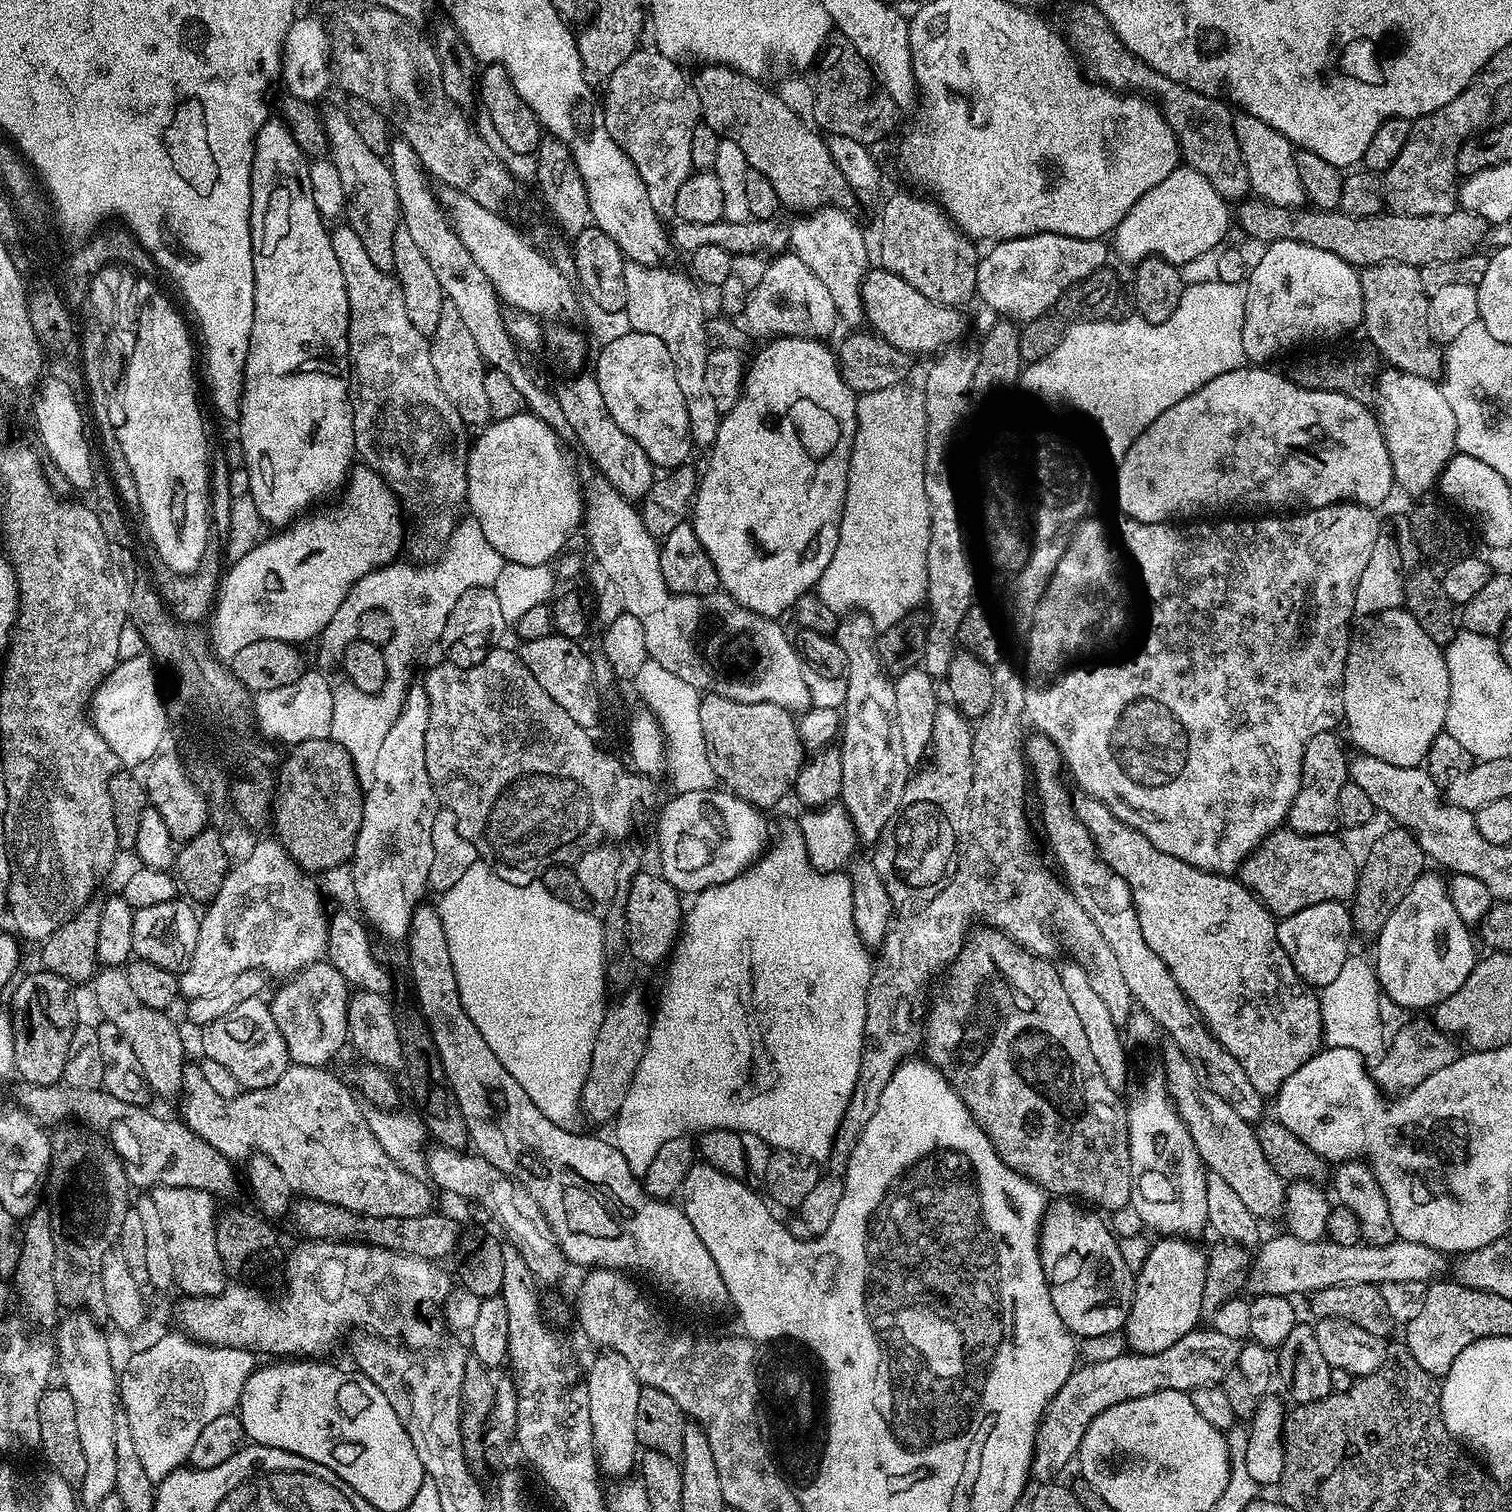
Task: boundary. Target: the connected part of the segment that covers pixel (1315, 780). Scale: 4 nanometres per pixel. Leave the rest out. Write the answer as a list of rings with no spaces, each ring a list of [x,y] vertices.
[[[1335,731],[1314,734],[1304,744],[1302,770],[1298,794],[1288,811],[1287,827],[1307,836],[1327,836],[1337,831],[1340,824],[1338,794],[1350,780],[1350,756],[1344,753],[1344,744]]]

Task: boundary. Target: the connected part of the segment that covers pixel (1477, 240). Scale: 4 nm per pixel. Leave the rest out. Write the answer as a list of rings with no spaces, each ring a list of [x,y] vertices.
[[[1248,198],[1239,205],[1240,226],[1250,236],[1263,242],[1293,240],[1326,250],[1342,258],[1353,268],[1363,270],[1369,264],[1409,264],[1421,270],[1430,264],[1457,260],[1473,255],[1490,232],[1490,224],[1478,214],[1457,210],[1445,216],[1410,216],[1381,214],[1347,216],[1339,210],[1297,210],[1274,206],[1268,200]]]

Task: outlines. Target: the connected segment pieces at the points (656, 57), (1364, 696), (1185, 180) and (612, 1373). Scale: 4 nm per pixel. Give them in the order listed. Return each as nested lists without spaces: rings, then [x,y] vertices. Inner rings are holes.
[[[637,50],[607,77],[606,84],[608,93],[604,100],[602,96],[604,126],[638,170],[656,213],[662,218],[671,217],[676,210],[678,190],[694,171],[690,162],[690,134],[694,134],[694,126],[701,123],[702,117],[693,81],[684,77],[683,70],[670,57],[660,52]]]
[[[1403,606],[1382,610],[1372,616],[1366,625],[1368,625],[1368,629],[1357,640],[1355,637],[1348,646],[1348,657],[1344,667],[1343,723],[1345,725],[1348,724],[1348,732],[1352,735],[1353,742],[1360,747],[1357,749],[1363,755],[1373,756],[1382,762],[1390,762],[1394,766],[1402,766],[1403,768],[1414,768],[1423,765],[1430,750],[1430,742],[1434,742],[1434,738],[1438,738],[1438,734],[1444,731],[1446,710],[1450,702],[1450,674],[1448,673],[1448,663],[1444,661],[1445,649],[1441,645],[1436,644],[1434,638],[1430,638],[1430,634],[1426,634],[1426,630],[1422,630],[1422,626],[1418,626],[1418,618],[1414,618],[1414,614],[1410,614],[1407,608]]]
[[[1190,166],[1175,168],[1169,176],[1162,178],[1162,182],[1158,182],[1158,186],[1146,190],[1146,194],[1142,194],[1142,198],[1134,202],[1130,214],[1126,214],[1126,218],[1122,218],[1120,225],[1114,229],[1115,255],[1117,252],[1129,266],[1139,264],[1145,256],[1160,256],[1169,260],[1171,264],[1184,265],[1198,258],[1200,254],[1212,250],[1214,246],[1225,243],[1224,235],[1228,232],[1228,208],[1229,205],[1218,194],[1218,190],[1210,186],[1205,176],[1198,174]]]
[[[604,1350],[599,1354],[601,1356],[589,1366],[588,1376],[586,1372],[592,1443],[596,1446],[598,1468],[605,1477],[628,1478],[637,1467],[638,1453],[641,1451],[636,1440],[634,1417],[638,1415],[638,1394],[642,1385],[630,1362],[626,1362],[622,1354],[611,1350]]]

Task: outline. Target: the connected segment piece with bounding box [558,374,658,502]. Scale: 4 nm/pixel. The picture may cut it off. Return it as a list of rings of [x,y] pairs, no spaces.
[[[584,375],[569,379],[572,381],[558,392],[562,414],[566,414],[566,422],[570,422],[575,443],[580,443],[585,454],[596,463],[595,471],[607,478],[610,486],[618,490],[625,500],[640,502],[658,479],[657,469],[646,450],[642,450],[642,446],[638,446],[638,442],[634,442],[626,430],[620,429],[614,418],[610,418],[610,410],[606,410],[606,402],[602,398],[602,390],[598,390],[595,375]]]

